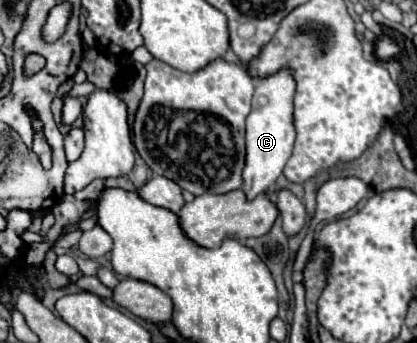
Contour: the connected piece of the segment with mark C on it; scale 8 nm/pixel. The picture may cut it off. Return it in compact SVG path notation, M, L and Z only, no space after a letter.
M280 70L264 80L254 82L254 98L252 112L246 120L246 166L242 172L244 194L246 200L254 200L258 194L264 194L270 186L274 186L276 178L282 174L296 138L292 112L294 112L294 78L292 70Z

